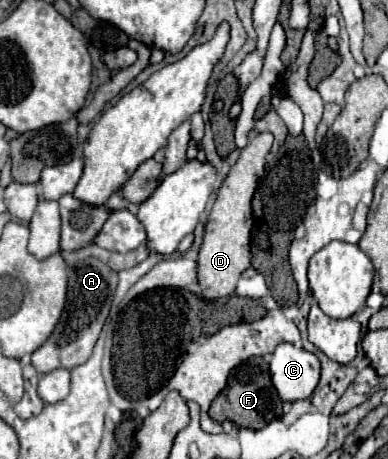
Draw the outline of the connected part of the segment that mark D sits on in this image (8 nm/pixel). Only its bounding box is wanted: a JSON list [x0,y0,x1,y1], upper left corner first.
[197,133,273,301]

